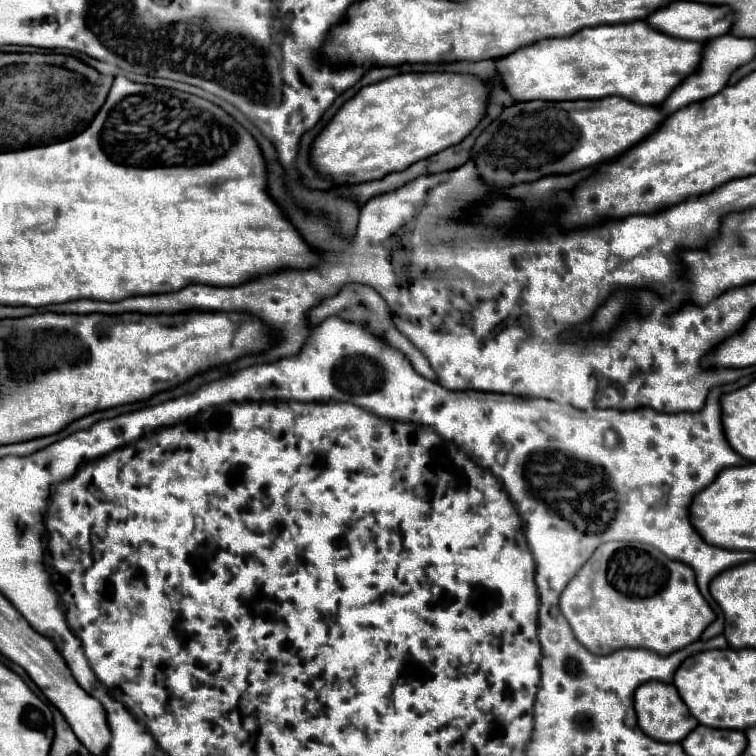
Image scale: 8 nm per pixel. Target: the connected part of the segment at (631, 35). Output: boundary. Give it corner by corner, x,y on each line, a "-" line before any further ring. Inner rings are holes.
645,21
599,25
581,29
571,37
543,39
495,61
505,91
515,101
577,101
621,95
637,105
661,105
661,101
701,61
703,43
681,41
651,29

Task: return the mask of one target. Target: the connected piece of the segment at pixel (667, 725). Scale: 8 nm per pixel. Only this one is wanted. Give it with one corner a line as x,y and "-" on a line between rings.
647,681
635,691
635,711
639,727
653,739
663,743
681,743
699,723
681,701
675,685
661,681

